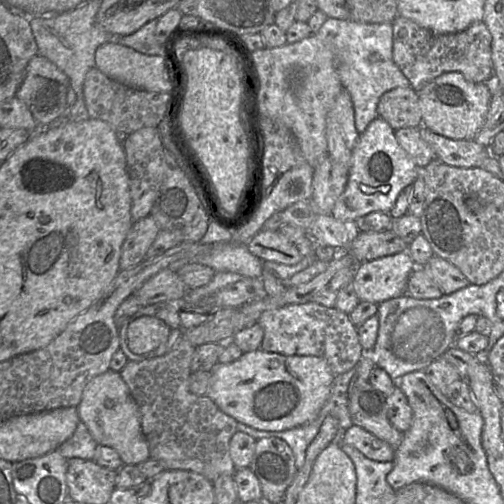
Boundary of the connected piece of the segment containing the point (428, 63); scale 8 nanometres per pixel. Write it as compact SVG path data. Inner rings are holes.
M397 15L392 27L393 61L416 91L448 72L459 72L475 83L484 83L493 77L492 36L483 21L457 33L437 34Z

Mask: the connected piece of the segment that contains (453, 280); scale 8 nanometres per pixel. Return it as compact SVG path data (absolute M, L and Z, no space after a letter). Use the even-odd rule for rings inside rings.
M436 255L423 266L423 269L442 291L443 295L451 294L470 284L456 266Z

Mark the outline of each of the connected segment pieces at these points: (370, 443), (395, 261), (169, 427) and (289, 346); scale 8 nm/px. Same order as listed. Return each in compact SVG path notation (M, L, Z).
M352 425L342 437L342 443L357 449L368 459L377 462L392 462L394 450L387 442L363 428Z
M407 251L357 265L351 281L359 301L379 304L406 294L407 281L416 264Z
M181 337L168 353L142 361L128 360L119 373L139 407L142 433L148 444L150 458L159 461L165 470L193 471L213 482L222 475L233 476L236 471L229 454L229 443L237 432L238 422L222 412L208 396L198 396L190 391L190 365L195 348Z
M312 301L289 304L264 311L257 322L264 331L260 349L286 356L322 357L335 376L352 369L363 354L357 327L353 325L348 314L335 307L326 307Z

